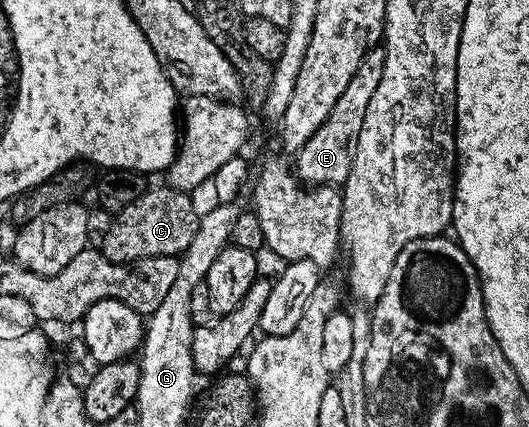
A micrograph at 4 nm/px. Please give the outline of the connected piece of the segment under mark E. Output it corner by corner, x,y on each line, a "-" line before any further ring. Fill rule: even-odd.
382,47
366,52
360,67
356,67
356,75
352,75
352,80
348,82
348,87
344,87
340,99
336,99
332,111
328,111
328,119
324,119
324,123
316,127
316,135
312,135
312,139
308,139
308,143
304,143
304,147
298,150
296,176
299,182
310,187
341,187
346,184
348,171
352,171
352,159
356,155
356,143
360,139
360,127
364,127
364,114
368,111
368,103
372,100
377,85
380,84
380,75
384,75
385,54
385,48

